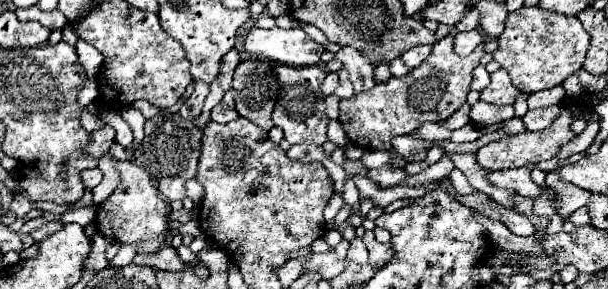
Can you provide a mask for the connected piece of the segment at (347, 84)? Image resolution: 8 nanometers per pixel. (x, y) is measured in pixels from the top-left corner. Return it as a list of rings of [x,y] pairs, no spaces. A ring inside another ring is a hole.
[[[339,69],[337,75],[339,75],[339,85],[337,85],[337,89],[335,89],[335,95],[337,95],[339,99],[349,99],[349,97],[353,97],[353,89],[351,89],[351,81],[349,81],[349,77],[347,77],[347,71],[345,71],[345,69]]]

